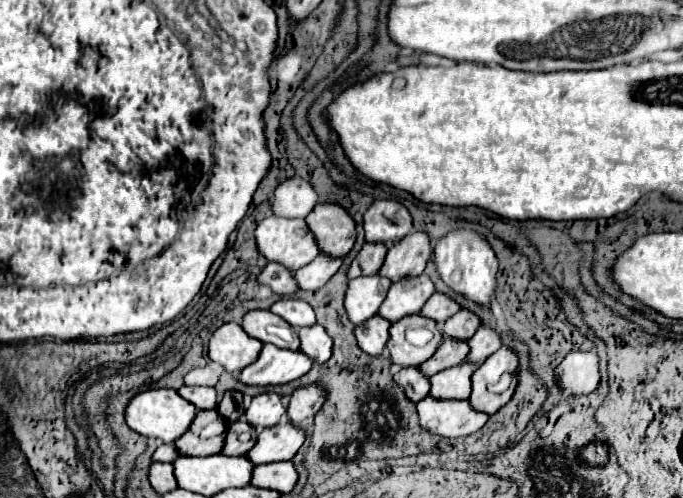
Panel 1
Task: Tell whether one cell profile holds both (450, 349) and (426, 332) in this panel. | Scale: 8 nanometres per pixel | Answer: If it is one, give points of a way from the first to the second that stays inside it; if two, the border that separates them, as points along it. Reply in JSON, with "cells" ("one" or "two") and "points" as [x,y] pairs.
{"cells":"two","points":[[419,368],[427,359],[430,359],[435,354],[437,347],[440,347],[444,337]]}

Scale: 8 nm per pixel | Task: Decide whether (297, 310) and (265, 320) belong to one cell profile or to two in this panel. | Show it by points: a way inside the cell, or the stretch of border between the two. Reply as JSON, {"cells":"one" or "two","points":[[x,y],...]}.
{"cells":"two","points":[[269,310],[297,329]]}

